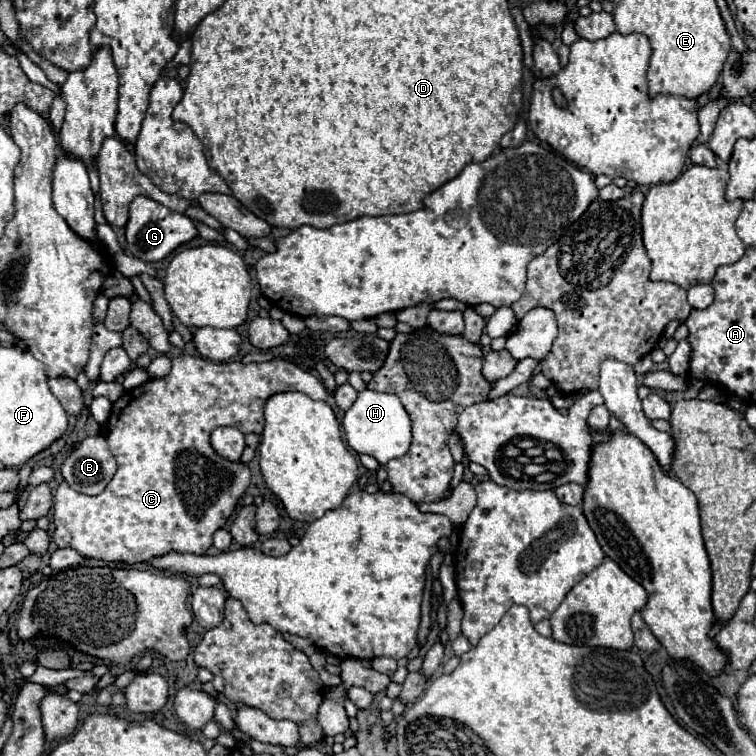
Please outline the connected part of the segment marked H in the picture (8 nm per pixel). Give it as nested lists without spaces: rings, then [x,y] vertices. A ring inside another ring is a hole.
[[[363,389],[357,397],[357,401],[345,411],[343,417],[343,429],[345,437],[351,449],[355,449],[359,455],[371,455],[381,465],[389,463],[391,459],[403,457],[409,451],[411,445],[411,419],[401,405],[399,397],[393,393],[379,393],[371,389]]]

